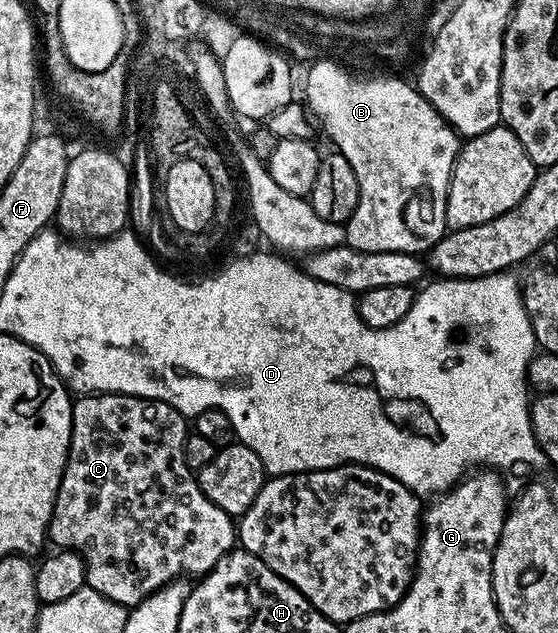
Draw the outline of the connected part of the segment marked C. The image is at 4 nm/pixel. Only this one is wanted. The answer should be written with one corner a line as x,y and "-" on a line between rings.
119,392
100,394
81,394
73,400
73,433
69,443
69,453
65,469
59,482
57,497
53,503
53,513
49,519
48,539
58,545
58,549
67,552
78,552
85,559
85,583
88,587
99,590
103,598
132,606
143,602
151,593
159,591
164,584
185,578
200,578
210,572
228,552
234,551
239,540
234,517
229,516
219,506
215,506
203,494
197,485
195,473
189,469
183,458
183,446
187,435
187,420
179,410
175,410
162,400
145,400
142,396
122,396

